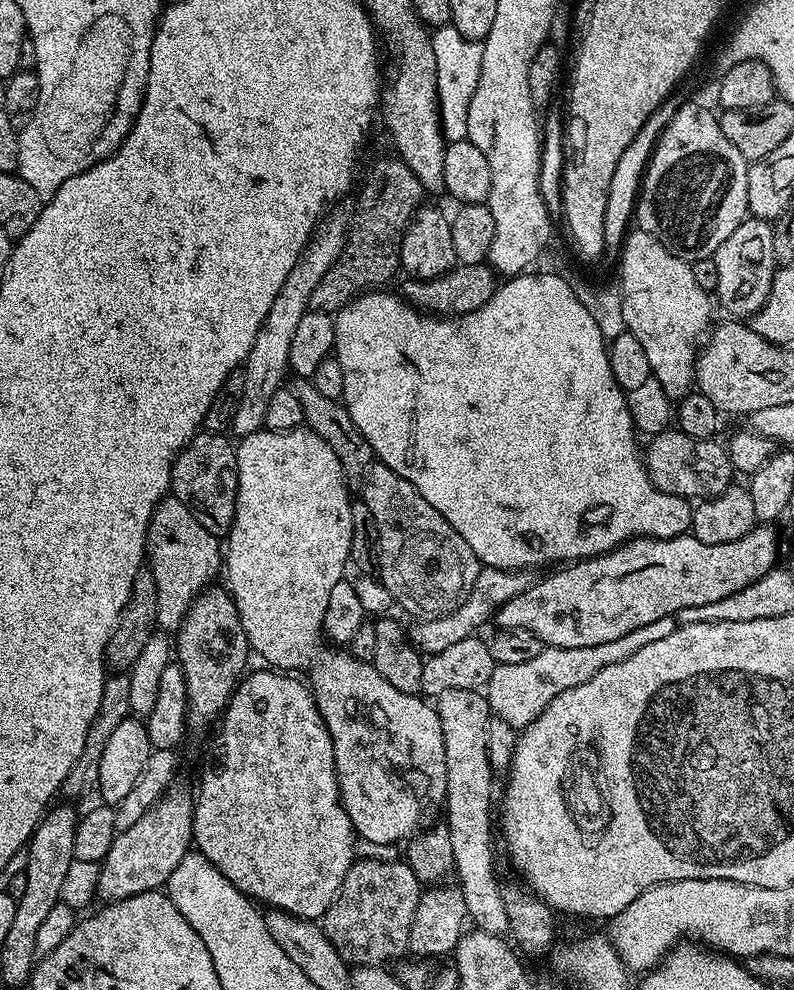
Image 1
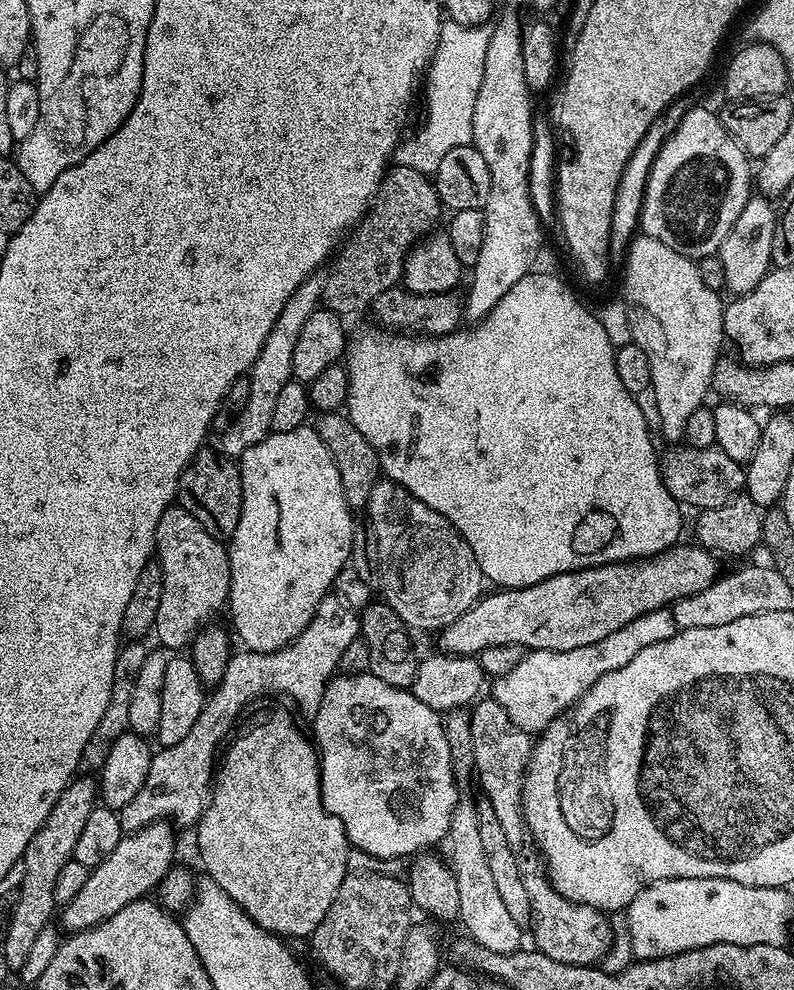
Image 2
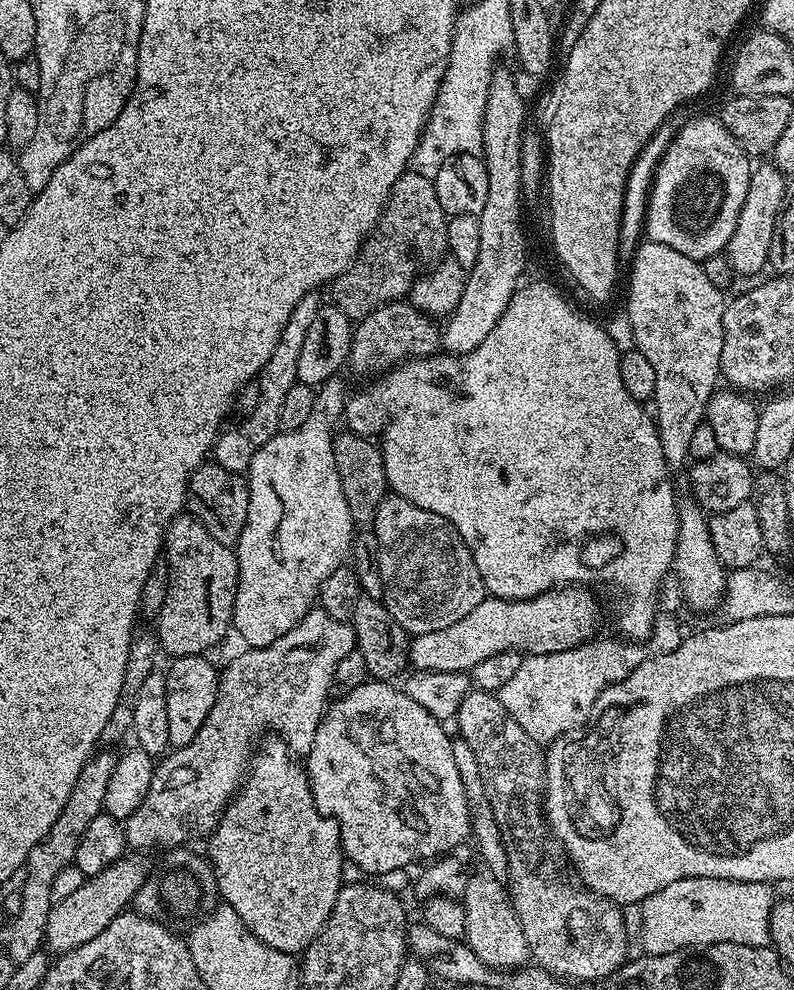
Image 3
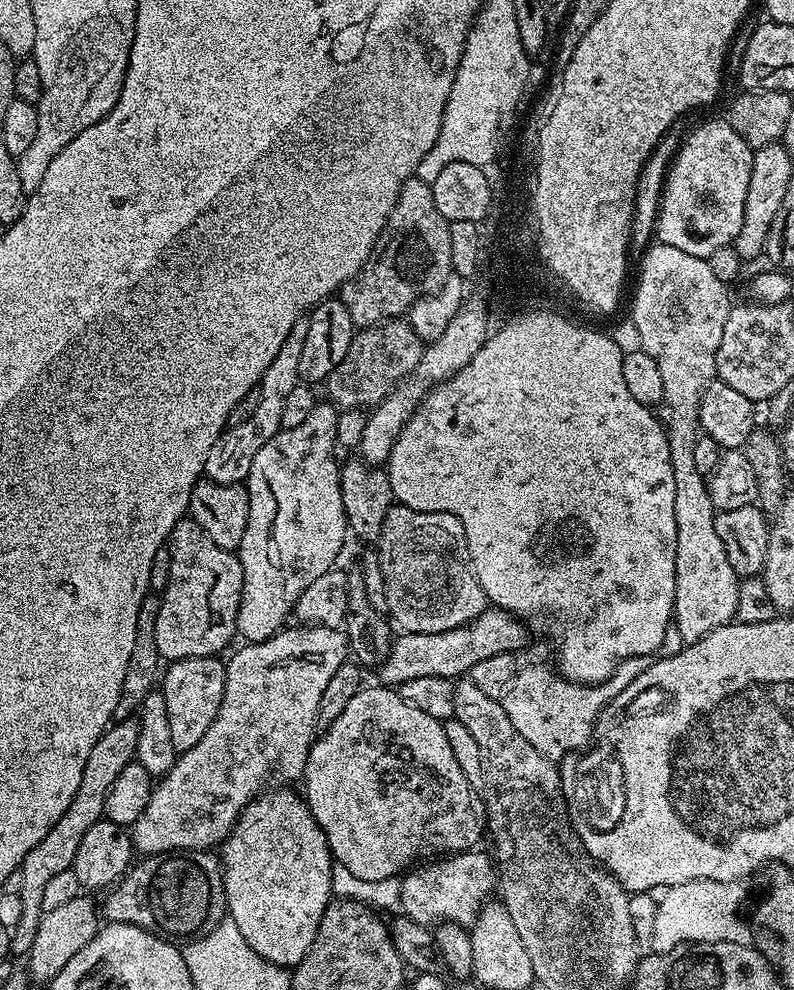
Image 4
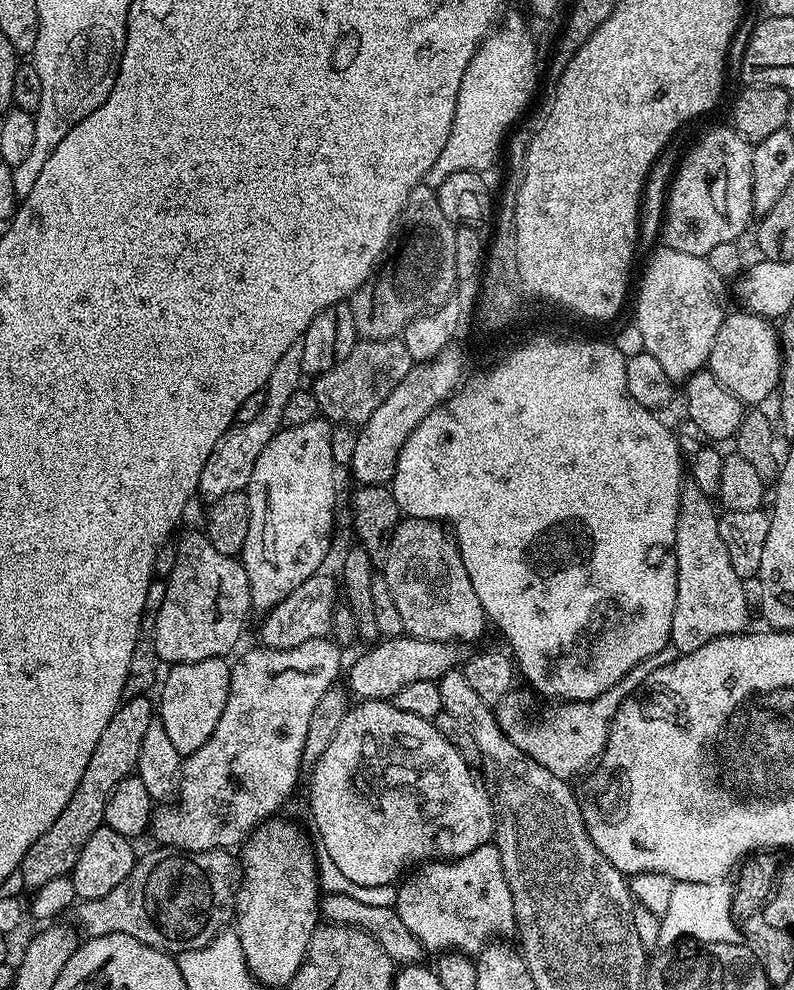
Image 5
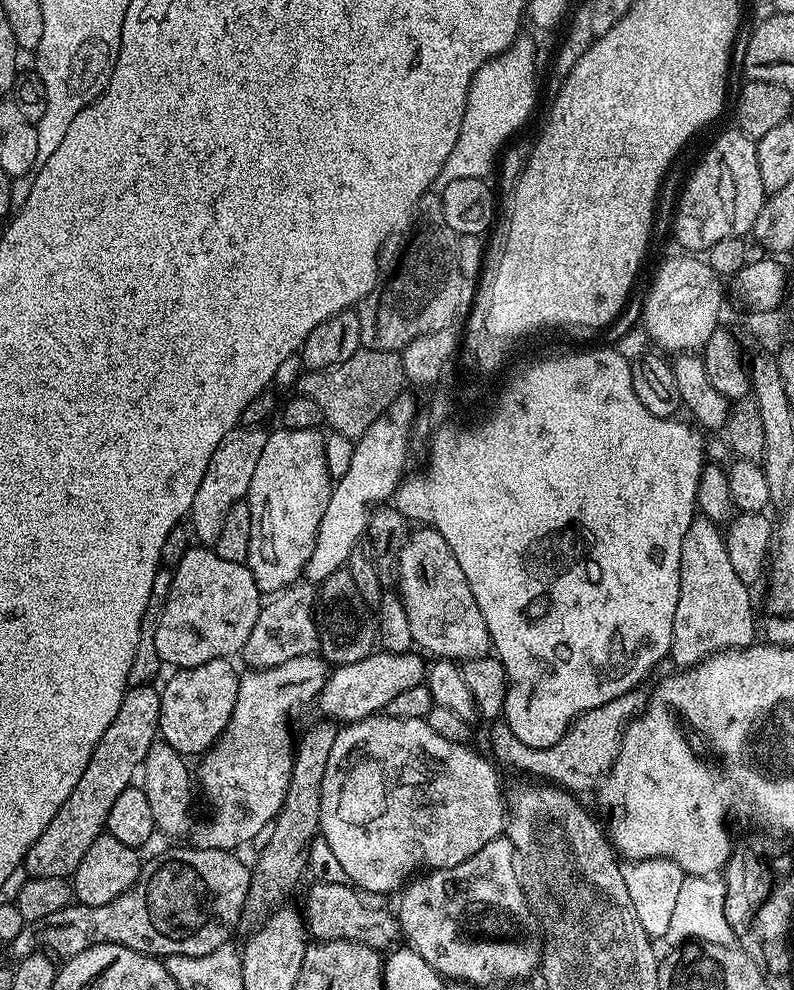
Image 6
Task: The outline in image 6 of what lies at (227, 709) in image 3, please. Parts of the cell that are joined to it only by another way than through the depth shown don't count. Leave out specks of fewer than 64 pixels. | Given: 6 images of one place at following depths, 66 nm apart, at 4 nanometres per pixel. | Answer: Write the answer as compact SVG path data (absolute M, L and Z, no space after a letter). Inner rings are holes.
M313 654L292 658L282 666L248 670L240 676L238 702L234 704L234 714L220 739L203 753L199 761L201 764L198 788L199 791L200 788L204 791L204 796L212 807L212 817L197 830L195 847L240 850L243 844L250 843L260 831L263 833L275 821L276 815L284 805L286 786L290 786L292 773L294 736L292 740L292 728L288 723L292 720L292 712L306 707L311 700L313 703L319 697L328 680L329 671L328 661L319 654Z

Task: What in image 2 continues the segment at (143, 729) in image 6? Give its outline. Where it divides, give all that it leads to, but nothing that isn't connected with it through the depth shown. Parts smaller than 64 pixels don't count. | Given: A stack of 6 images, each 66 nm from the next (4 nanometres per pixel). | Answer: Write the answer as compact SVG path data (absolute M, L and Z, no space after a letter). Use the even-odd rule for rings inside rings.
M88 774L77 775L72 783L66 786L58 802L54 802L54 810L46 814L46 822L42 822L38 834L30 838L30 846L26 846L23 858L26 874L14 896L16 905L11 905L8 928L2 932L4 938L2 955L6 958L9 969L20 969L26 962L26 957L30 955L38 934L53 919L58 908L54 898L54 886L58 882L58 874L62 874L62 866L66 866L66 862L72 859L72 851L78 843L79 836L82 835L86 818L90 818L90 814L97 806L97 781Z

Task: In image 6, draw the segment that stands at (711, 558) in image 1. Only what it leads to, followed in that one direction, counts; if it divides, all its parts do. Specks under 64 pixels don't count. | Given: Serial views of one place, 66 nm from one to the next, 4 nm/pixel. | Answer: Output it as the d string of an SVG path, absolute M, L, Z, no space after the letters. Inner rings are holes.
M377 650L358 662L350 662L333 667L328 673L328 680L320 691L321 717L332 722L351 722L365 720L367 716L383 713L392 699L398 694L418 686L426 680L426 660L419 651L385 652Z

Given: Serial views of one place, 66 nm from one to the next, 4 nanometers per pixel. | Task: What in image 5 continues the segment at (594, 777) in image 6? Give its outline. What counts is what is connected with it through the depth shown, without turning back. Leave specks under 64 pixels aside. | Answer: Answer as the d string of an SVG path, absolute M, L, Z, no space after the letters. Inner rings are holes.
M669 642L662 650L658 650L658 654L634 666L634 670L627 672L622 682L610 686L606 694L598 694L598 698L593 700L570 700L557 703L552 706L556 708L550 709L541 720L536 720L533 724L530 717L524 716L528 712L529 693L513 690L495 709L496 720L510 738L510 742L514 742L527 756L534 758L534 762L546 766L550 774L571 781L572 776L578 775L579 772L587 773L603 757L604 748L607 747L610 739L612 722L616 719L624 700L633 695L644 681L654 674L654 670L668 668L670 662L681 659L681 656L680 651Z

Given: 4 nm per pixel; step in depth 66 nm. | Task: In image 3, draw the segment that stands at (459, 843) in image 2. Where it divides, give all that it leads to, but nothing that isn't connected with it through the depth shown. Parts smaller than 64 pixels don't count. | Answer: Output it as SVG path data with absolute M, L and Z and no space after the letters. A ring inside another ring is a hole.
M483 866L477 867L477 872L474 871L468 877L468 885L464 887L462 893L462 903L464 906L464 913L466 914L466 930L463 934L463 939L470 946L470 950L474 950L474 954L478 954L478 958L482 958L482 962L486 962L486 966L494 966L501 970L511 970L514 968L522 968L525 964L529 963L530 957L528 955L528 947L526 946L526 934L522 934L522 926L516 917L516 911L512 909L512 898L508 895L507 887L502 883L501 877L495 876L490 869Z

